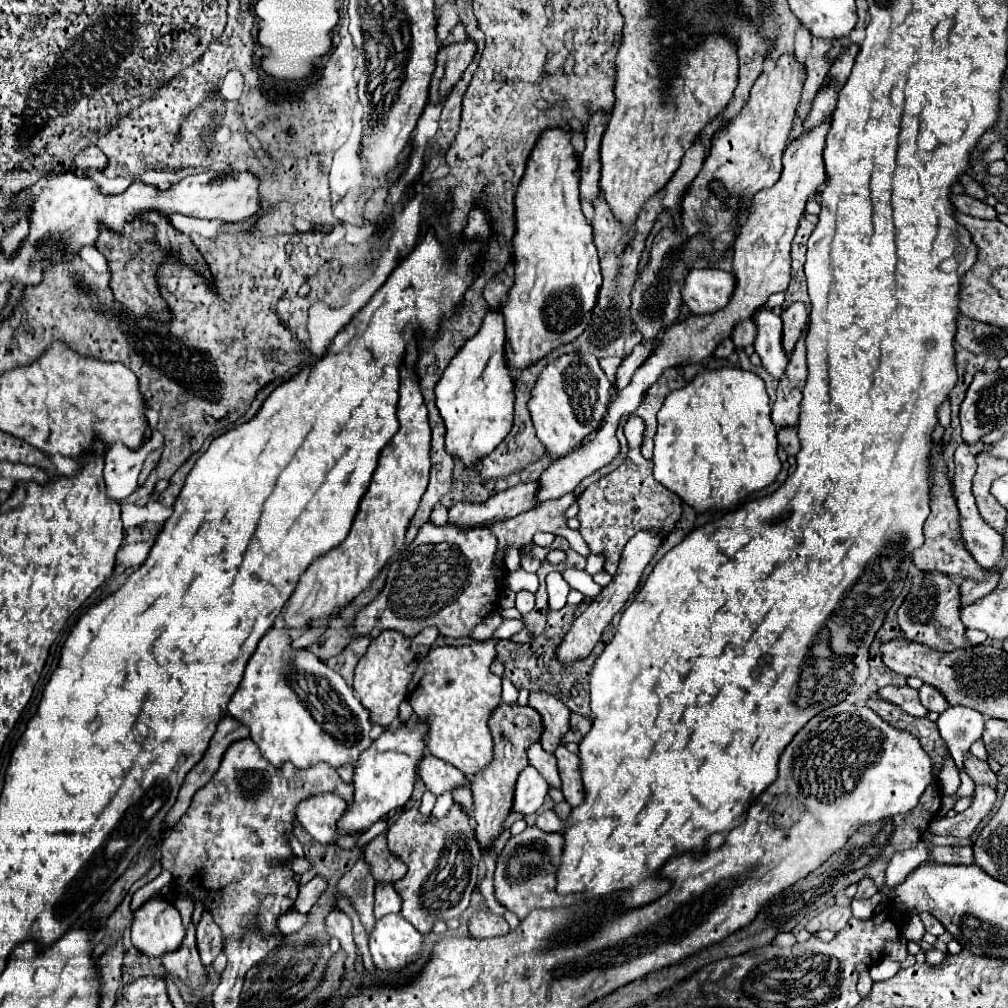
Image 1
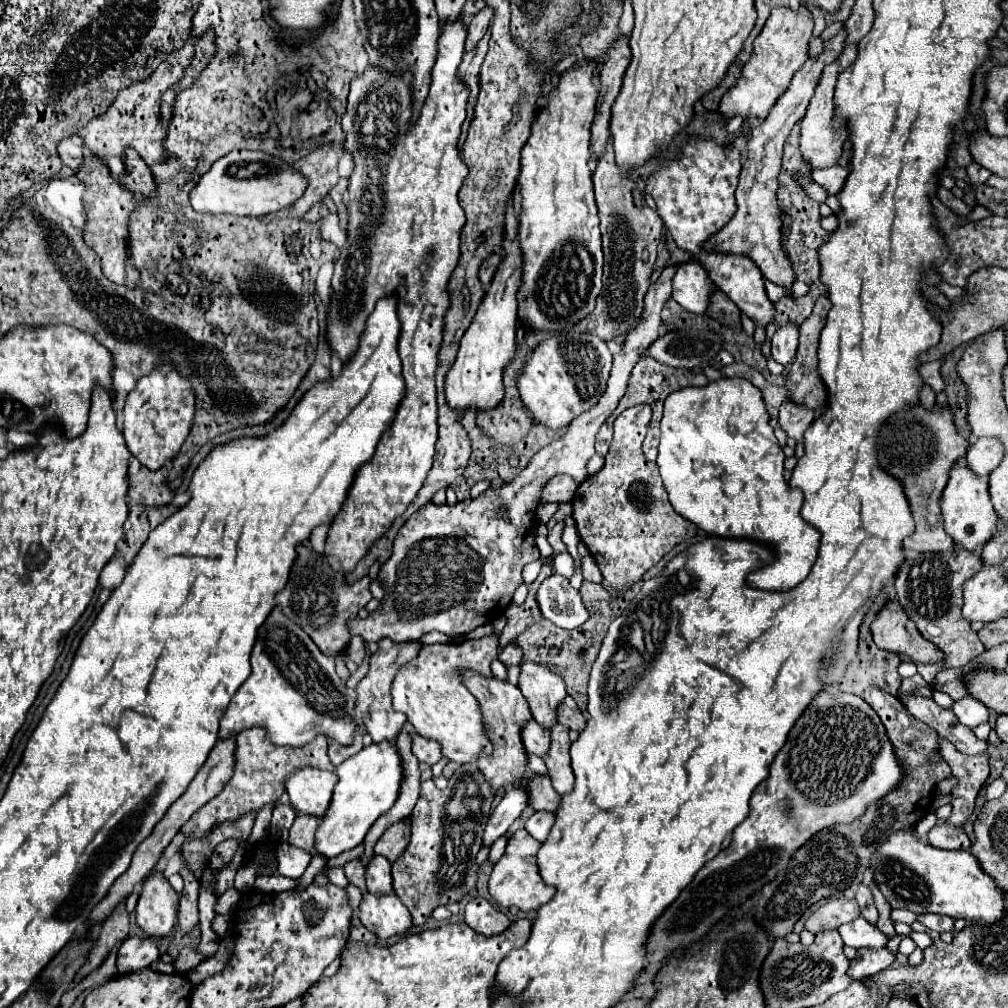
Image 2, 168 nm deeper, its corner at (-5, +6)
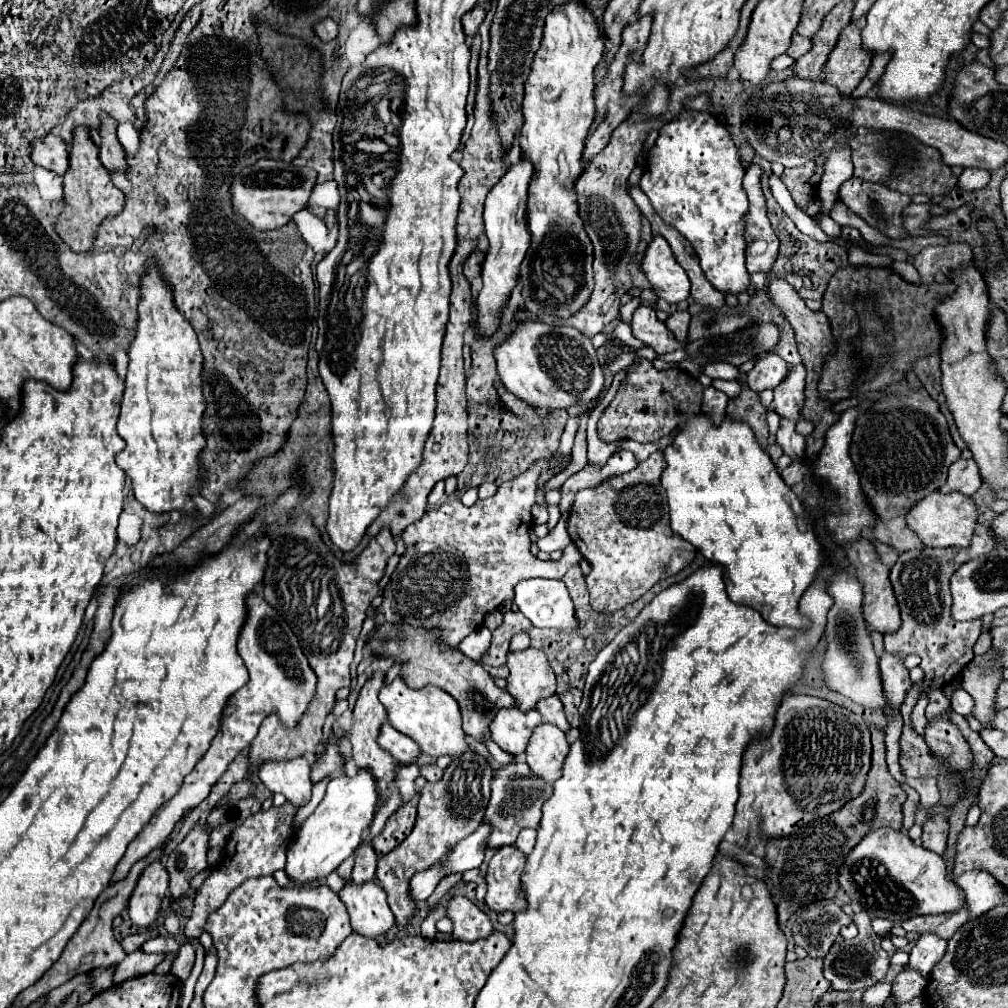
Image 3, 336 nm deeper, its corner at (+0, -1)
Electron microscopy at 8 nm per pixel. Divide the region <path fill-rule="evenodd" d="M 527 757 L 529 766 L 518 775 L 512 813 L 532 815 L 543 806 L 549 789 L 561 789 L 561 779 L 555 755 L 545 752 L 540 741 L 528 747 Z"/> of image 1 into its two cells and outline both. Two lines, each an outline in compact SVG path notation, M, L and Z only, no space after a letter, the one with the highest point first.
M539 741L528 747L527 757L529 765L534 766L539 775L544 777L549 789L561 789L561 779L555 755L545 752Z
M526 766L517 778L512 813L532 815L543 806L547 794L549 794L549 785L544 777L539 775L534 766Z

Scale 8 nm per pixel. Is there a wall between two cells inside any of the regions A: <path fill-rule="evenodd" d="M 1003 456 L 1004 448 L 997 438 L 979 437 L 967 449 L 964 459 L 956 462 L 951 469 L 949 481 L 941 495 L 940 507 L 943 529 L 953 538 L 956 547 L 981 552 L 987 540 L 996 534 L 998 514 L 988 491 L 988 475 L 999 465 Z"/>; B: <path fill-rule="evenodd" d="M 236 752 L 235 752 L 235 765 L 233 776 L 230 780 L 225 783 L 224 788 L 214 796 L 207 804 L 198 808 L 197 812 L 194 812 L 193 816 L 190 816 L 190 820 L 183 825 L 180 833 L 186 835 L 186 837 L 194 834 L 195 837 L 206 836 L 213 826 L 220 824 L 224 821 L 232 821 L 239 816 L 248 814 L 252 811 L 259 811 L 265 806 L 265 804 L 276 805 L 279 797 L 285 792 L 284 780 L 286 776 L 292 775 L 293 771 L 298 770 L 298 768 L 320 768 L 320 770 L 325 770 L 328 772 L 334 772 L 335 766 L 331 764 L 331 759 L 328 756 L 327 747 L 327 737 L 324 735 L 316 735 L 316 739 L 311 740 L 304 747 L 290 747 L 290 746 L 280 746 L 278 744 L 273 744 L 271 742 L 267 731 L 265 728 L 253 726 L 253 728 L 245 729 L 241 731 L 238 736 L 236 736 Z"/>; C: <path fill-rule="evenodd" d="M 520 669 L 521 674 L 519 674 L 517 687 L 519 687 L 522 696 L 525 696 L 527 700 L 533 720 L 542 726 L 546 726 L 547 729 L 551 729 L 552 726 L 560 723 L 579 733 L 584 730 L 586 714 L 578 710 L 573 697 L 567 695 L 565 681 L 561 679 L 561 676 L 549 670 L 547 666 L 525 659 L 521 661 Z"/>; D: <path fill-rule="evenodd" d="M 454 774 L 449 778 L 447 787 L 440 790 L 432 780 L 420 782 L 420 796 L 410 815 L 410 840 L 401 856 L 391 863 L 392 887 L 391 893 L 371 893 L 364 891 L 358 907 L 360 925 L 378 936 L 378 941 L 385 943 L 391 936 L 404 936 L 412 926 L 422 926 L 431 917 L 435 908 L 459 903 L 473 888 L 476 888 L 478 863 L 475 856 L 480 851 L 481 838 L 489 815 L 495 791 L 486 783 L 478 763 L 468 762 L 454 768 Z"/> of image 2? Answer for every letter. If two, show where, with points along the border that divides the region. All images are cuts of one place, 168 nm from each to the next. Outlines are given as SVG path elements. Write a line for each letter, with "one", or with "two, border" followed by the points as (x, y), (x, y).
A: two, border (963, 460), (975, 474), (987, 477)
B: one
C: two, border (566, 694), (556, 706), (555, 716), (558, 722)
D: two, border (394, 892), (410, 914), (412, 925)

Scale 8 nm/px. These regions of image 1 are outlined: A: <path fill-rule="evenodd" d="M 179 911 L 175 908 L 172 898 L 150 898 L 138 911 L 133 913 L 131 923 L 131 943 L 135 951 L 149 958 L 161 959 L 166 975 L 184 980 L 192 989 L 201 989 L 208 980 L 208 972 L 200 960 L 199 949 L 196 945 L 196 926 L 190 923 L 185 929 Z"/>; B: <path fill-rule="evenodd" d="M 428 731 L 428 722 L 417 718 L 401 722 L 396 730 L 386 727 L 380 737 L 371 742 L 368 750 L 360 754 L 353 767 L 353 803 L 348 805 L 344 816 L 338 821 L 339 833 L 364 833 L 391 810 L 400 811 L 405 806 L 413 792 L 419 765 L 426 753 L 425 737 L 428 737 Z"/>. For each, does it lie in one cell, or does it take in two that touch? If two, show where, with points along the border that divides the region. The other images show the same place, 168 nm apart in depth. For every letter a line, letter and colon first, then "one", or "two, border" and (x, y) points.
A: two, border (185, 929), (181, 944), (174, 951), (165, 953), (160, 958)
B: one

